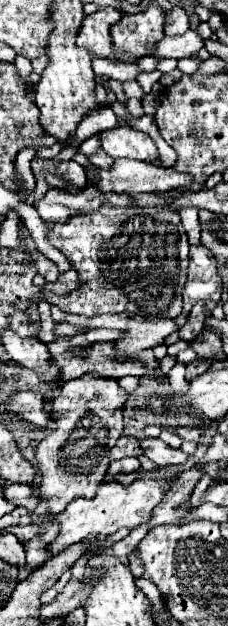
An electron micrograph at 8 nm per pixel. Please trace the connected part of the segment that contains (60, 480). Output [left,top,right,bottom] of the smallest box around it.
[24,374,128,570]

